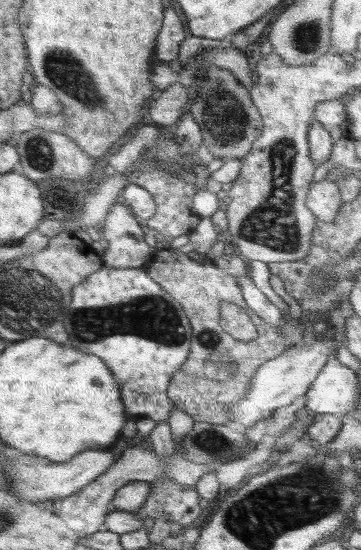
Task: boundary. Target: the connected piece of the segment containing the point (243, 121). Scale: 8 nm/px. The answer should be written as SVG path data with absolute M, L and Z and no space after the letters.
M209 65L207 71L190 108L190 114L203 136L203 144L213 154L213 158L228 160L245 157L262 131L260 114L251 101L249 90L234 78L232 72L215 65Z

